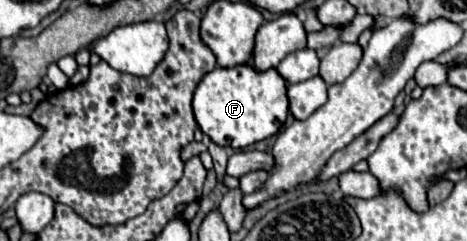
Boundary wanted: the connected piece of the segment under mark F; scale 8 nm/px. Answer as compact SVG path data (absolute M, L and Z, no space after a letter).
M250 64L232 68L216 66L194 92L194 116L202 132L224 148L246 148L280 130L288 116L286 82L276 68L258 72Z

